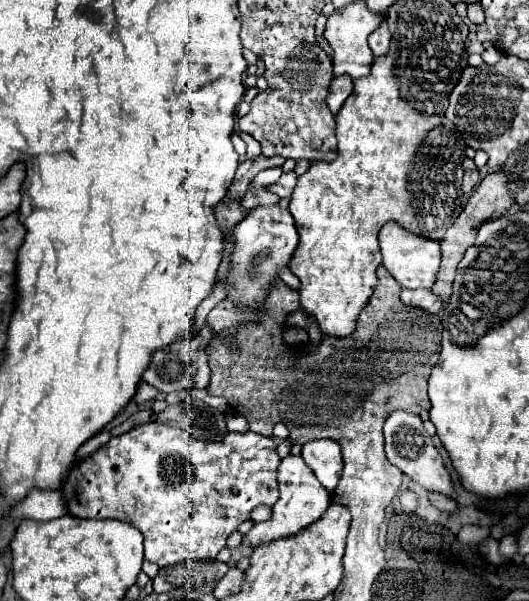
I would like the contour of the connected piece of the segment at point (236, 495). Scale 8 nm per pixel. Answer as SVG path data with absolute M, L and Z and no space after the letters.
M145 423L139 425L123 435L113 437L103 449L99 449L93 457L85 459L85 461L77 461L63 485L63 495L67 501L67 509L71 515L75 517L87 517L87 519L119 519L119 521L129 521L131 525L135 525L143 537L145 537L145 559L157 563L159 567L165 565L177 565L181 561L193 561L193 559L215 559L217 553L225 547L227 537L237 531L237 527L243 521L249 521L249 515L253 511L253 507L267 503L269 507L277 501L279 497L279 489L277 489L277 465L279 465L279 457L275 451L275 443L273 439L267 439L263 435L257 433L227 433L225 439L221 443L215 441L203 441L203 439L195 439L193 435L189 435L187 431L179 429L179 427L169 427L163 423Z

